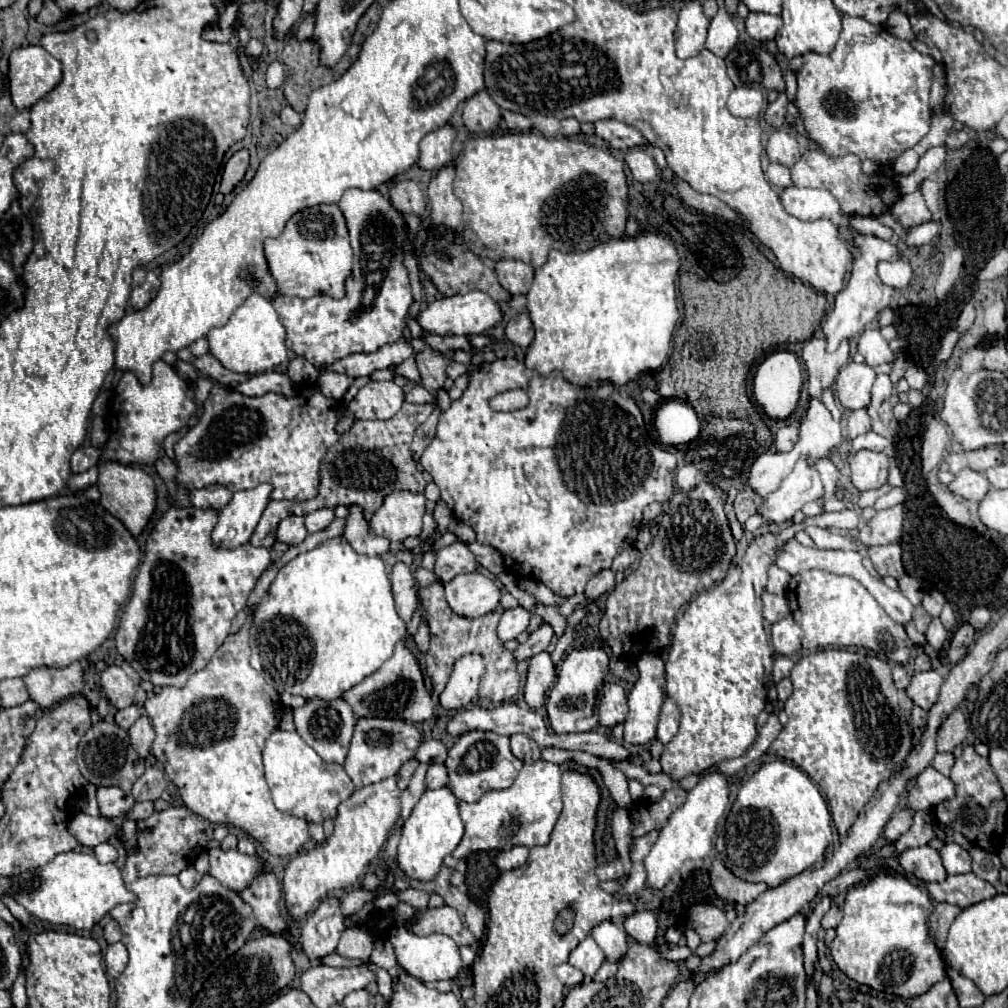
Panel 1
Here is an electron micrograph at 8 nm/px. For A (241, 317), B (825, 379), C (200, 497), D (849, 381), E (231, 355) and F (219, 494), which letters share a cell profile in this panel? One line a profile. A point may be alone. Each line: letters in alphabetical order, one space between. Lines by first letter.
A E
B
C F
D

